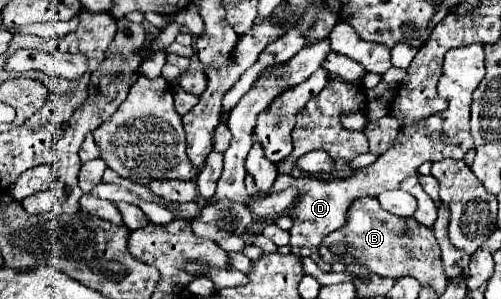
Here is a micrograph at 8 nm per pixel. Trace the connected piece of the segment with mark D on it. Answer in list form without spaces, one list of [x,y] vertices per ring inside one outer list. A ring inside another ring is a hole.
[[[473,44],[473,46],[463,46],[463,48],[453,48],[447,52],[445,62],[443,62],[443,76],[439,80],[439,94],[449,100],[449,108],[441,112],[439,116],[431,116],[427,120],[419,120],[413,128],[399,130],[395,144],[377,158],[375,164],[357,170],[349,178],[329,178],[321,180],[315,176],[289,176],[289,174],[277,174],[275,184],[272,186],[273,192],[281,192],[289,186],[299,188],[299,200],[295,206],[291,206],[289,216],[293,220],[291,232],[291,252],[299,256],[309,256],[323,272],[331,272],[331,264],[323,262],[319,256],[319,246],[323,244],[323,236],[331,234],[333,230],[343,226],[347,208],[351,202],[359,196],[377,196],[379,192],[385,190],[405,190],[413,194],[419,204],[417,212],[413,218],[427,226],[433,228],[435,218],[437,218],[437,208],[433,206],[433,200],[421,188],[419,183],[419,166],[423,162],[435,162],[443,158],[455,158],[463,160],[463,156],[473,148],[473,138],[469,132],[469,110],[471,110],[471,100],[473,92],[479,86],[479,82],[485,78],[485,52],[483,46]]]

